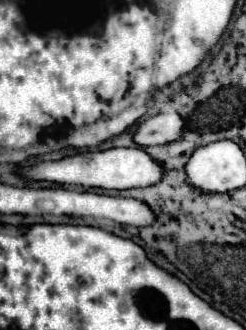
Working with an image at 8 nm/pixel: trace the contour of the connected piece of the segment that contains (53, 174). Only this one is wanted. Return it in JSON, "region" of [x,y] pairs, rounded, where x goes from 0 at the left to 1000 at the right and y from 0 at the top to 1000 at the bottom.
{"region":[[[565,445],[533,452],[435,452],[435,458],[378,458],[305,476],[264,476],[240,488],[183,488],[142,506],[93,512],[85,530],[102,542],[191,542],[248,561],[337,561],[337,567],[411,567],[411,573],[549,573],[630,561],[646,536],[663,536],[663,500],[598,470]]]}

